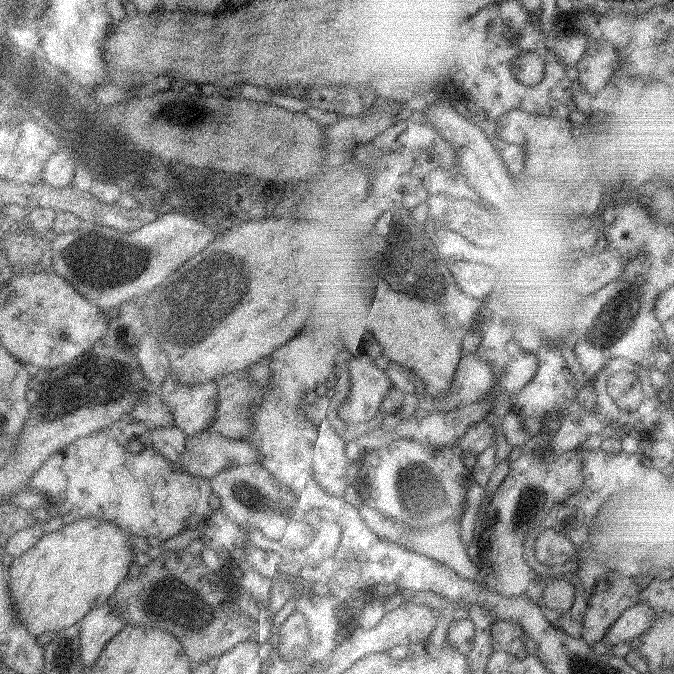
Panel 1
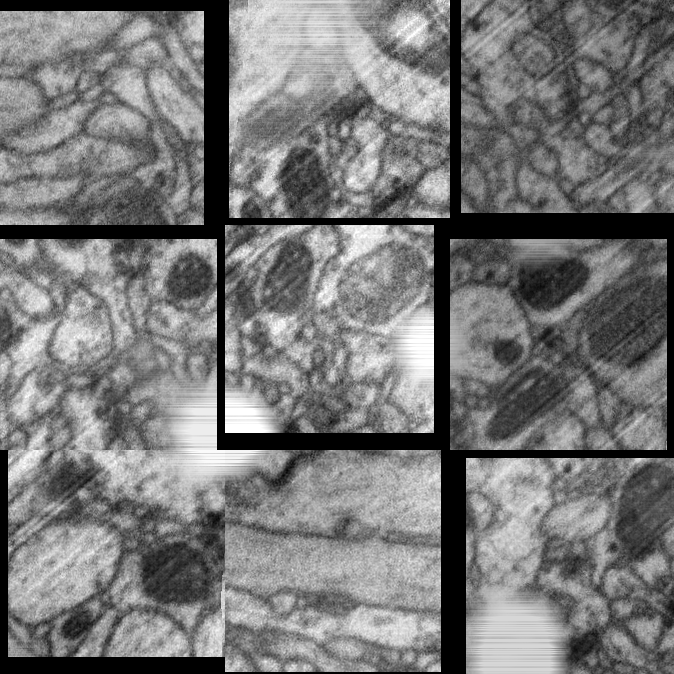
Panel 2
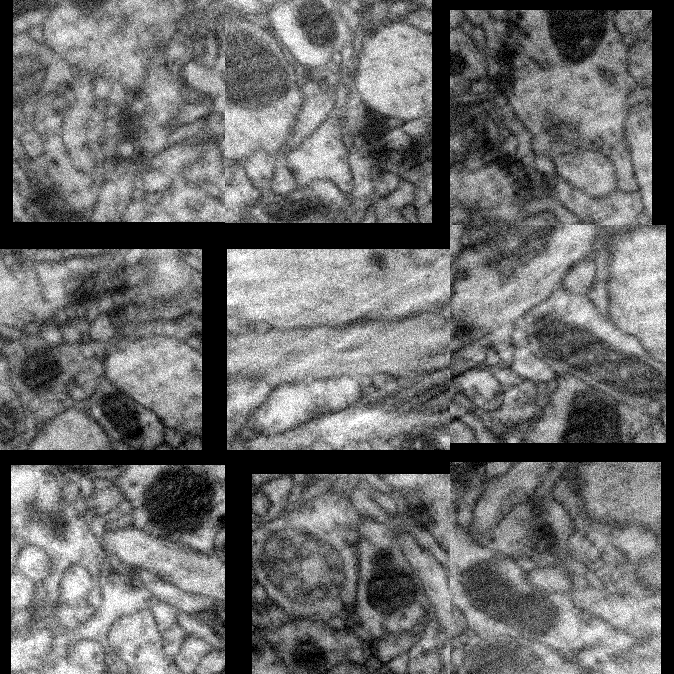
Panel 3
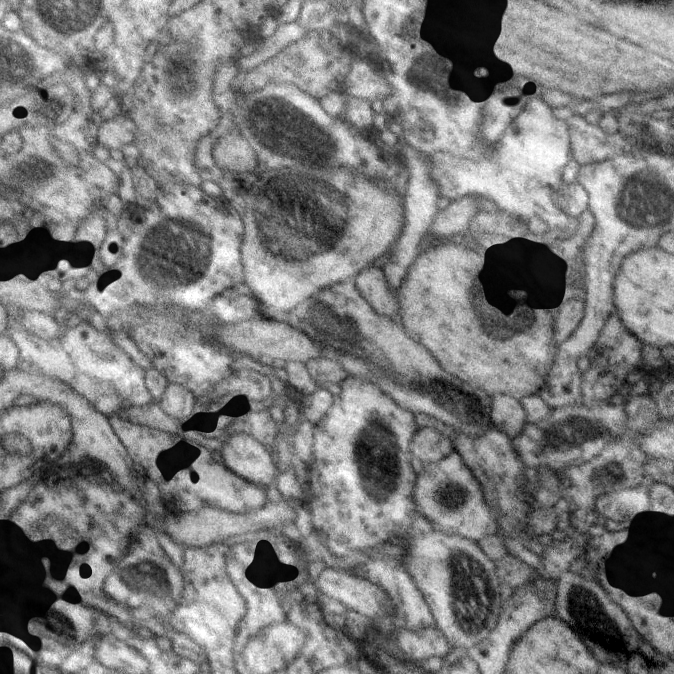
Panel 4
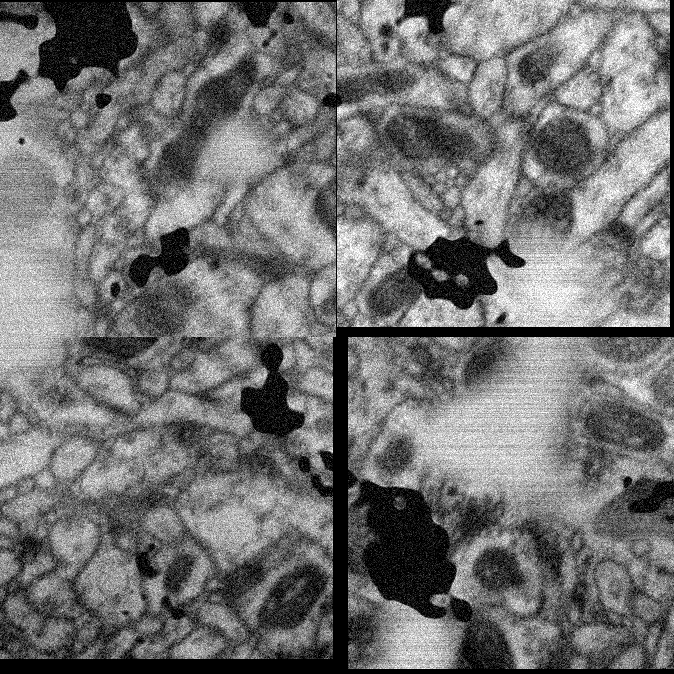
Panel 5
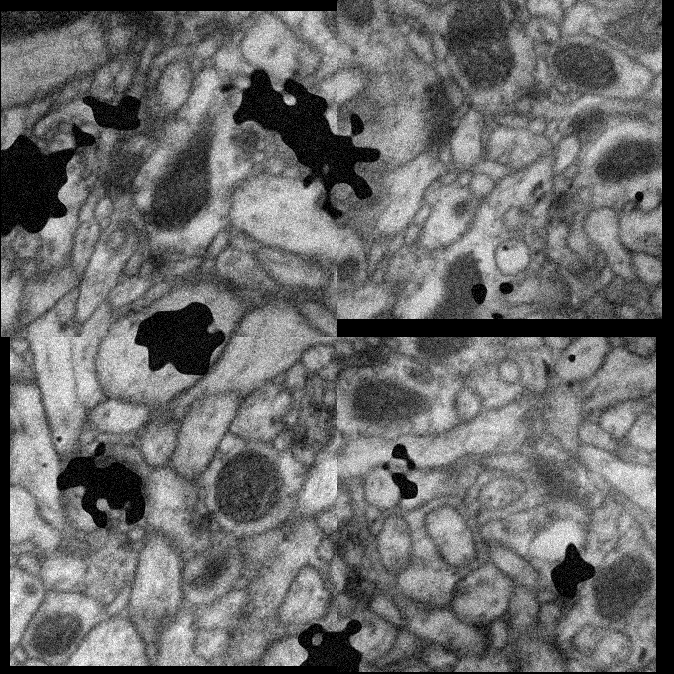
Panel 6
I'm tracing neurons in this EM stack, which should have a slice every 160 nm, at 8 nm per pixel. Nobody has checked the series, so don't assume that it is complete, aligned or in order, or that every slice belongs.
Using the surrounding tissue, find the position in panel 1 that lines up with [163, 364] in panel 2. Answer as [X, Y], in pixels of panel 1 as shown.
[399, 576]

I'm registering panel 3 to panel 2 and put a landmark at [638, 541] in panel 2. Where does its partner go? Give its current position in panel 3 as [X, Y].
[62, 565]

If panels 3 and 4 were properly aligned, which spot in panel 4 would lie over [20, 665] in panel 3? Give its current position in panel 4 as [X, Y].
[9, 425]

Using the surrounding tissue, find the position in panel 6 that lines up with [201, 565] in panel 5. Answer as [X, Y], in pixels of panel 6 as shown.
[525, 578]

